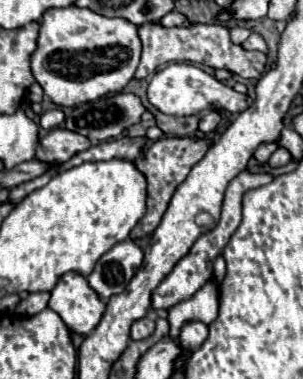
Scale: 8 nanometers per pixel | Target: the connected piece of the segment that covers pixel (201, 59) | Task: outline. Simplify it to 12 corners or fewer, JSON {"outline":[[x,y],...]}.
{"outline":[[221,23],[139,27],[135,77],[187,61],[259,79],[267,55],[243,51]]}

